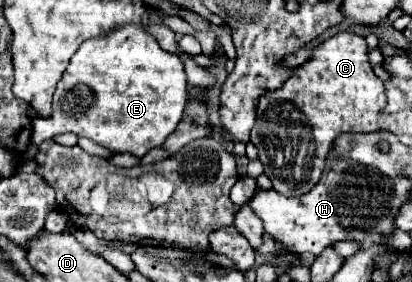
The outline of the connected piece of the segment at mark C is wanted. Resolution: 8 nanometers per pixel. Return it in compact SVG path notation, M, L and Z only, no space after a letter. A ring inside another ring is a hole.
M339 33L313 49L313 59L297 67L281 89L269 91L259 99L257 121L251 131L251 143L257 147L259 161L265 167L263 173L271 179L273 189L287 197L305 195L307 191L311 191L311 187L315 187L315 183L319 183L321 179L327 155L339 133L373 133L389 129L389 119L385 119L387 114L383 113L385 103L385 87L371 69L367 43L363 37L355 33Z

